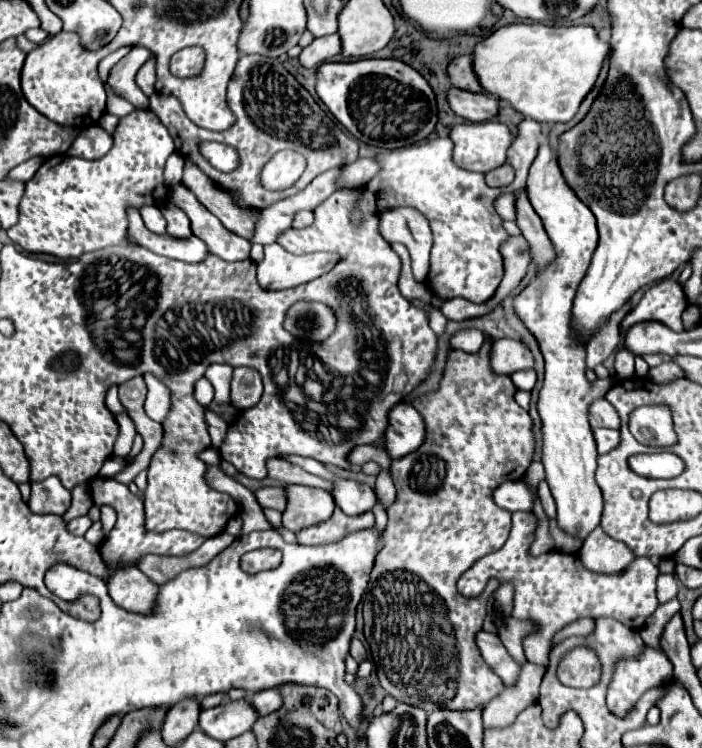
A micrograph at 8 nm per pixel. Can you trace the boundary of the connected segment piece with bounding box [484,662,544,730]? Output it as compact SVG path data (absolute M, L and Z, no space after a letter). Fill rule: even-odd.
M526 662L522 666L522 672L520 672L520 678L518 678L516 686L504 688L504 694L500 694L500 698L492 700L484 708L484 726L486 726L486 730L512 726L514 720L518 718L518 714L526 706L530 706L538 700L542 676L544 676L544 668Z

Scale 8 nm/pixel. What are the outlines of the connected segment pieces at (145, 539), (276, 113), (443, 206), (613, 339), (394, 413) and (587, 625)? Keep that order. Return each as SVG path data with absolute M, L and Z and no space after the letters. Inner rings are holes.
M96 476L88 482L88 488L90 488L90 496L92 496L92 502L96 506L112 506L116 510L117 521L114 528L106 536L106 540L100 544L100 554L104 560L112 562L114 568L120 568L120 566L126 566L126 564L134 564L140 556L144 554L168 554L168 556L186 556L190 552L194 552L196 548L202 546L202 542L206 538L198 536L198 534L192 534L192 532L186 532L186 530L170 530L170 532L162 532L162 534L156 534L156 532L148 532L146 526L144 526L144 502L134 496L126 484L120 484L118 480L114 478L102 478L102 476Z
M242 56L234 76L228 84L228 108L232 110L236 122L222 132L212 132L212 130L202 130L194 122L188 120L184 110L180 110L180 102L176 98L164 98L162 94L152 94L150 96L150 108L162 124L168 128L176 142L178 154L190 158L200 170L210 176L220 188L228 190L232 198L242 206L242 208L252 208L252 210L264 210L270 204L284 200L288 196L294 196L302 192L318 174L340 168L344 164L352 164L358 158L358 138L348 134L330 112L322 110L322 106L292 78L292 74L282 66L278 58L266 58L266 56ZM202 142L220 142L220 144L232 144L232 148L240 156L240 166L232 172L220 172L216 170L202 154L200 154L200 144ZM292 148L300 154L304 154L308 166L302 178L288 190L284 192L268 192L258 184L258 174L268 158L276 154L278 150Z
M524 118L518 124L518 134L507 151L506 162L514 168L515 178L504 190L488 188L482 174L456 168L452 162L450 138L423 140L390 152L380 152L374 156L380 164L380 172L368 182L368 186L358 188L360 198L352 210L352 224L358 226L366 216L380 214L388 208L416 206L430 220L432 230L436 230L426 282L430 282L432 290L444 300L462 296L478 304L486 302L502 280L504 272L498 246L508 238L502 228L502 218L496 214L492 202L502 192L516 192L526 186L528 170L538 154L540 142L540 124L532 118Z
M627 301L618 311L614 312L606 324L600 324L600 330L596 330L596 338L590 338L586 344L588 352L588 368L594 368L602 364L616 348L620 339L619 323L631 310L631 302Z
M400 402L388 414L388 428L384 432L386 452L392 460L414 452L424 442L424 420L412 404Z
M584 618L584 620L576 620L574 624L566 626L564 632L558 632L558 634L556 634L554 644L562 642L562 640L568 638L568 636L590 636L590 634L594 634L594 624L592 624L592 620L586 620L586 618Z

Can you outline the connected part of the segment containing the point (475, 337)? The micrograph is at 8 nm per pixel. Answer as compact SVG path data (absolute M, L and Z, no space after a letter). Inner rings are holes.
M466 328L466 330L458 330L452 338L450 338L452 348L464 350L464 352L478 352L480 346L484 344L484 334L478 328Z

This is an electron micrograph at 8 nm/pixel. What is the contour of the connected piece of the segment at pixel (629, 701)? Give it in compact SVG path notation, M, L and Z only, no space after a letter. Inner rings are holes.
M645 645L642 655L632 660L620 660L616 662L614 668L614 676L612 682L608 686L606 703L608 708L618 717L625 717L632 709L634 704L642 698L644 692L648 692L650 688L656 688L660 684L668 684L674 678L672 674L672 664L668 660L668 656L662 650L655 650Z

